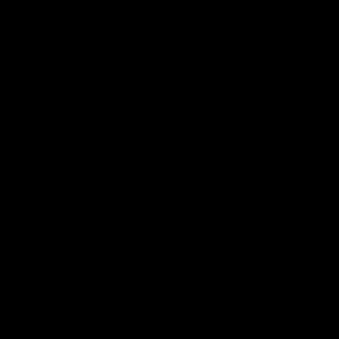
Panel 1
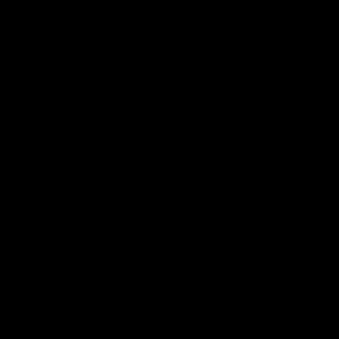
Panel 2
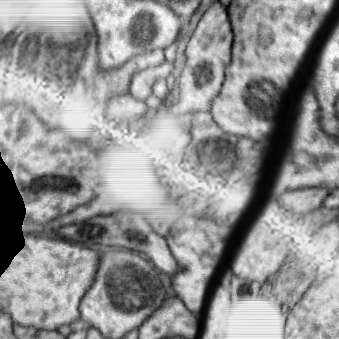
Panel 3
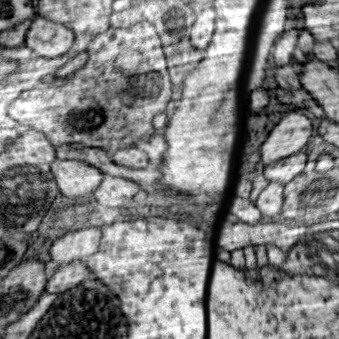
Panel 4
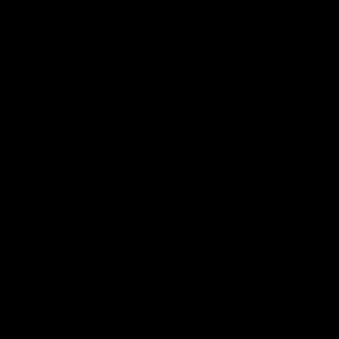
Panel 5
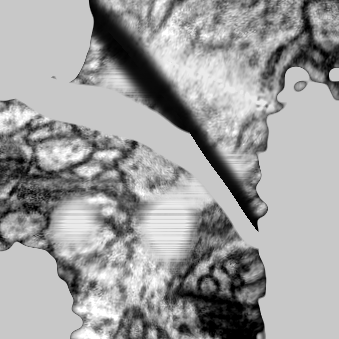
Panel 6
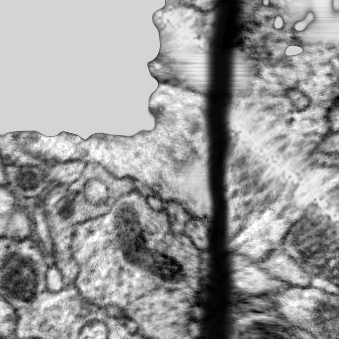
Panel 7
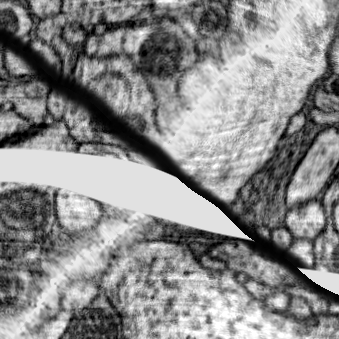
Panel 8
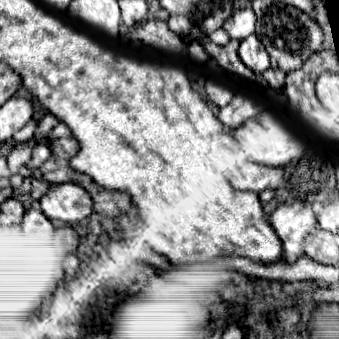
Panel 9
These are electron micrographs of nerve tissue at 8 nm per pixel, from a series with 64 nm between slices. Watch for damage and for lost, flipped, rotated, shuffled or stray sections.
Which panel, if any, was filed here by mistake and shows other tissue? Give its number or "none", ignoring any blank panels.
3

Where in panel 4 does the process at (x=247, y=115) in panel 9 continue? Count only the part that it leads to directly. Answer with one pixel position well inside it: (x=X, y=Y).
(x=154, y=146)

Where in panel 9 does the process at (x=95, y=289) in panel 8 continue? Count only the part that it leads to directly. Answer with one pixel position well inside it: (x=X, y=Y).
(x=325, y=249)

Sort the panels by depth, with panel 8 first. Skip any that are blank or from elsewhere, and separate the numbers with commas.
8, 4, 7, 6, 9

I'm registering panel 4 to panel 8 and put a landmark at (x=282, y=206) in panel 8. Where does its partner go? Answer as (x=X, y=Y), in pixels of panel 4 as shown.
(x=260, y=161)

